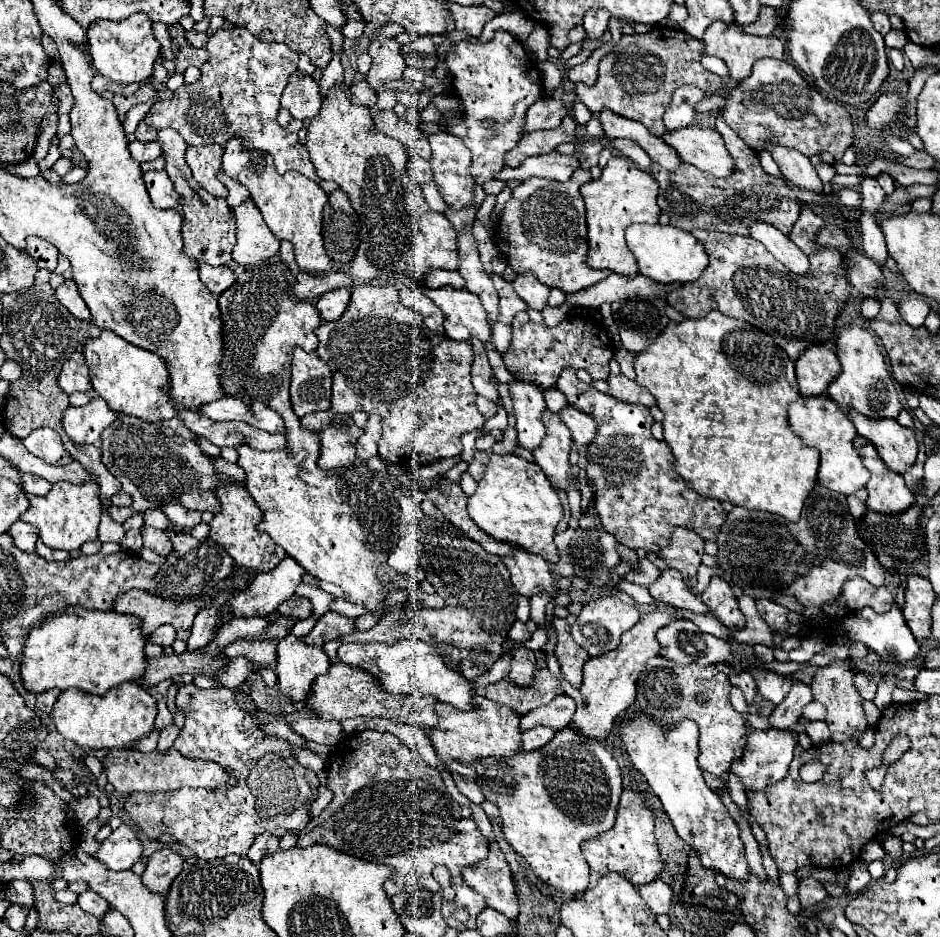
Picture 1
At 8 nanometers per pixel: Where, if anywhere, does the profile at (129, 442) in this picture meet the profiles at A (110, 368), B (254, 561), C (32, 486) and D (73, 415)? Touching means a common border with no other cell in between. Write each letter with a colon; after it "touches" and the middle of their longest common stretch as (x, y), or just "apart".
A: touches (145, 419)
B: touches (231, 480)
C: apart
D: touches (105, 428)

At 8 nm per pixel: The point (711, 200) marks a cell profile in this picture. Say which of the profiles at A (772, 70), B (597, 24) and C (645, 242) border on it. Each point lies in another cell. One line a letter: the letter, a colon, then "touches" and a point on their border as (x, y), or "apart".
A: touches (737, 133)
B: apart
C: touches (680, 228)

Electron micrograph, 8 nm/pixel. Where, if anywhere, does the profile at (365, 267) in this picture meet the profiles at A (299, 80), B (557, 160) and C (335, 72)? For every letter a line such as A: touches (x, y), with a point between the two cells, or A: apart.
A: touches (317, 113)
B: apart
C: touches (331, 88)

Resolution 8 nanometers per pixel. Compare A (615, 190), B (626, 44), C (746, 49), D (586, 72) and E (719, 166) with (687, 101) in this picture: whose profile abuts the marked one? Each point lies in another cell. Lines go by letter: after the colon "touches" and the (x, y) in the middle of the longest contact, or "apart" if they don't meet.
A: apart
B: touches (673, 95)
C: apart
D: apart
E: touches (679, 128)

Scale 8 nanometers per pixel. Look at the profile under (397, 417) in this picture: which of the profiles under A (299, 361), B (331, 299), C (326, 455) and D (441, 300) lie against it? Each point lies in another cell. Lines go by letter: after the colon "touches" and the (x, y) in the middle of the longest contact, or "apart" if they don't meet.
A: touches (331, 376)
B: touches (344, 312)
C: touches (338, 412)
D: touches (455, 340)

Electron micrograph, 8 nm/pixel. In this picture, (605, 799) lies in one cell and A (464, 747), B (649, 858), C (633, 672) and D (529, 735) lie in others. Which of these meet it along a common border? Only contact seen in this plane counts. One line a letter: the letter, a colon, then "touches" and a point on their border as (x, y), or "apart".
A: touches (498, 755)
B: touches (595, 835)
C: touches (581, 731)
D: touches (540, 746)

